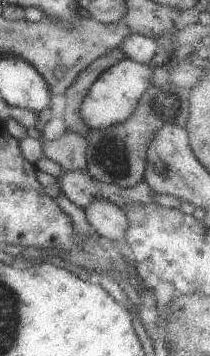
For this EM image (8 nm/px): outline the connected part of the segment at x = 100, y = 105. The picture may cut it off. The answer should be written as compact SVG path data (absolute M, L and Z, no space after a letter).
M121 58L113 66L103 70L87 90L85 97L81 100L79 116L85 122L87 129L105 128L113 126L117 122L123 122L137 106L141 94L149 88L149 78L153 67L148 63L139 63L127 58Z

